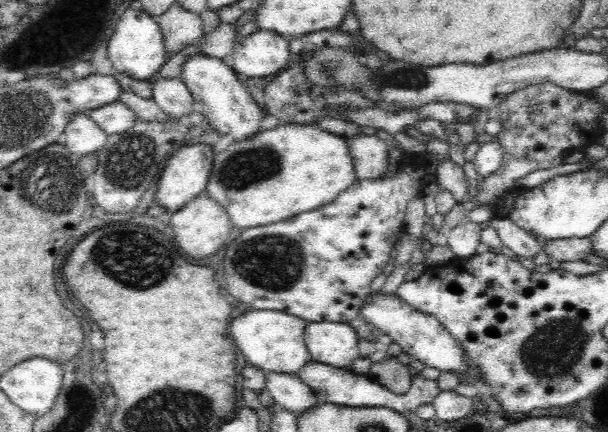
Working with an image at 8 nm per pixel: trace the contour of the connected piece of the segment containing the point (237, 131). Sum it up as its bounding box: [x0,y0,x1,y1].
[180,53,264,141]

